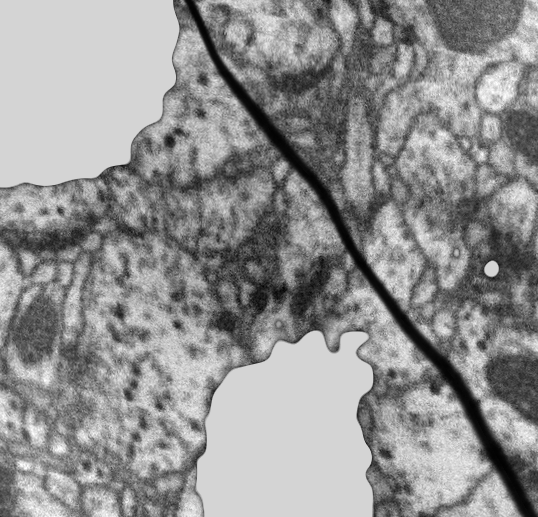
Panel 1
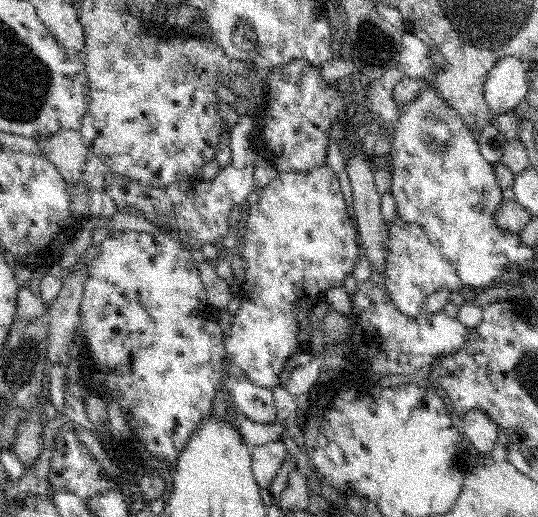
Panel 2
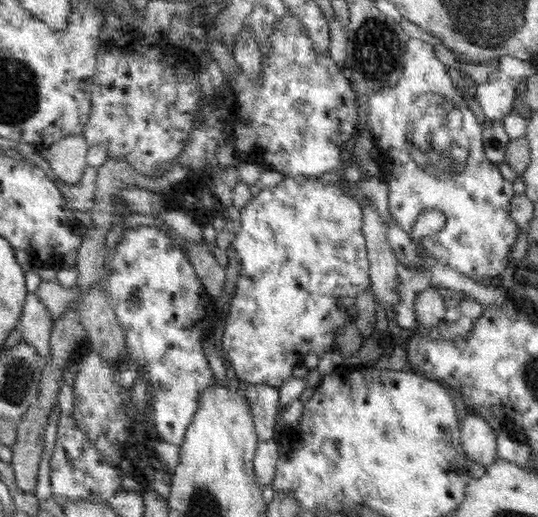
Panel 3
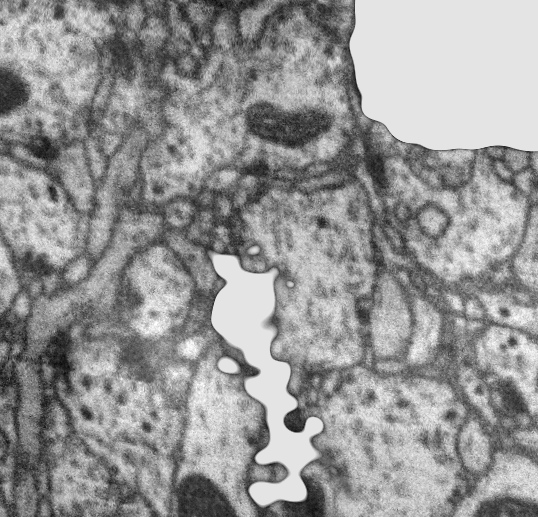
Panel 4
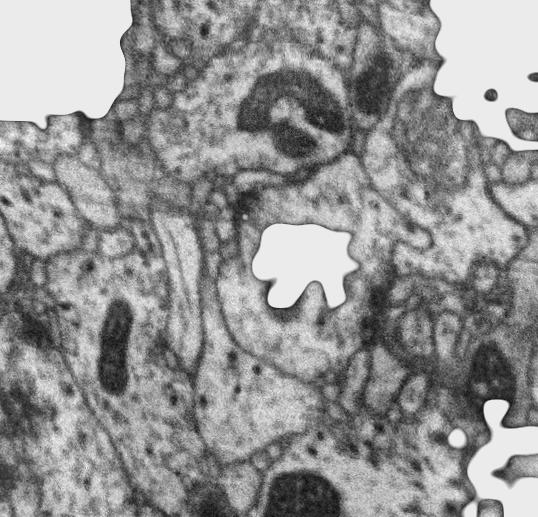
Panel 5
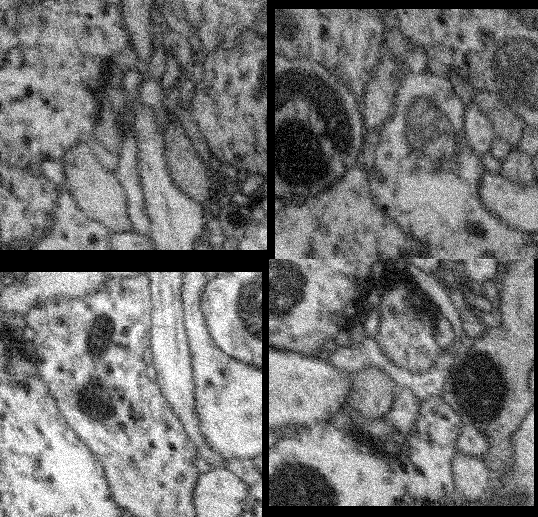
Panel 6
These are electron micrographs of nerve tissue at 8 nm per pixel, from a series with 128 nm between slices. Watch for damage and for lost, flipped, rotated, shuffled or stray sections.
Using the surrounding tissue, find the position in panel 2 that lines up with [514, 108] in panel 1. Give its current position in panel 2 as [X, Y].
[526, 104]

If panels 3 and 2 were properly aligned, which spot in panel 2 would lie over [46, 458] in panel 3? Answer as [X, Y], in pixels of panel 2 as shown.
[45, 461]

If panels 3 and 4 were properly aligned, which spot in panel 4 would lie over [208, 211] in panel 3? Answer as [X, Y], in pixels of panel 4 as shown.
[208, 219]

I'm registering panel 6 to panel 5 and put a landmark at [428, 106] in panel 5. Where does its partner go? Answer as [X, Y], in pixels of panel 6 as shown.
[431, 107]

